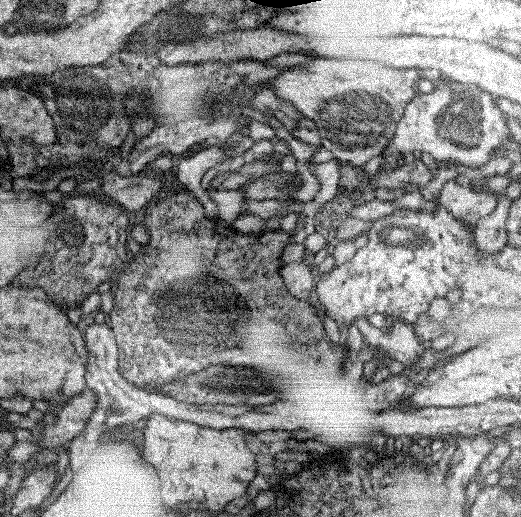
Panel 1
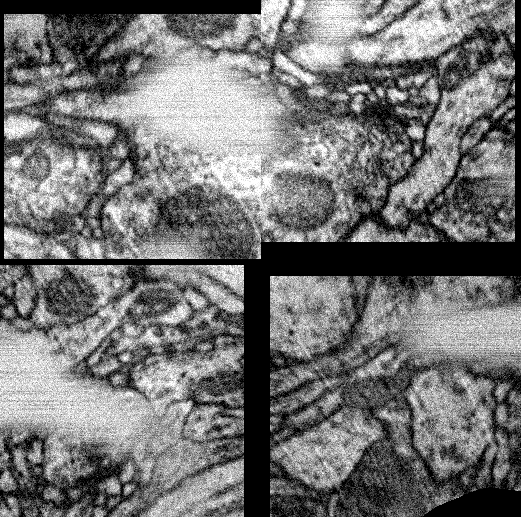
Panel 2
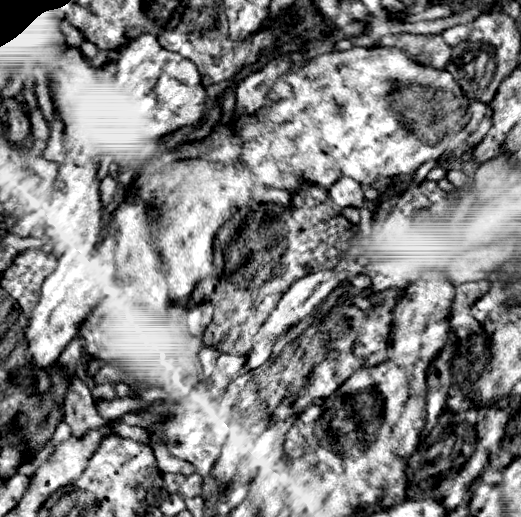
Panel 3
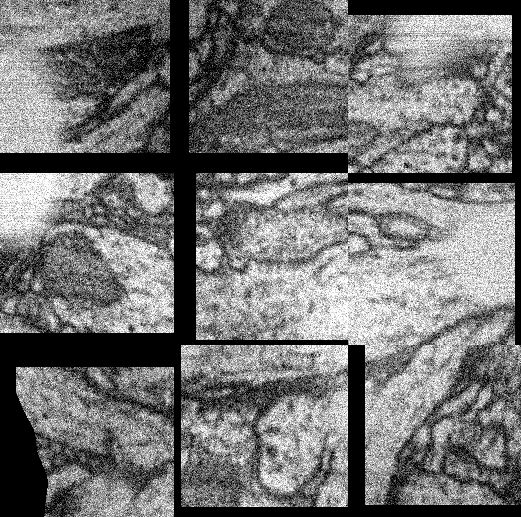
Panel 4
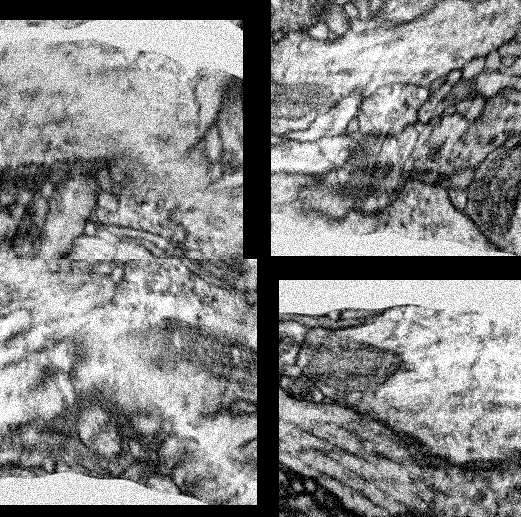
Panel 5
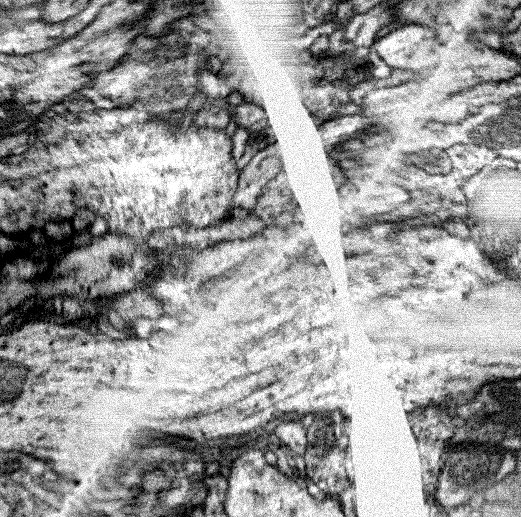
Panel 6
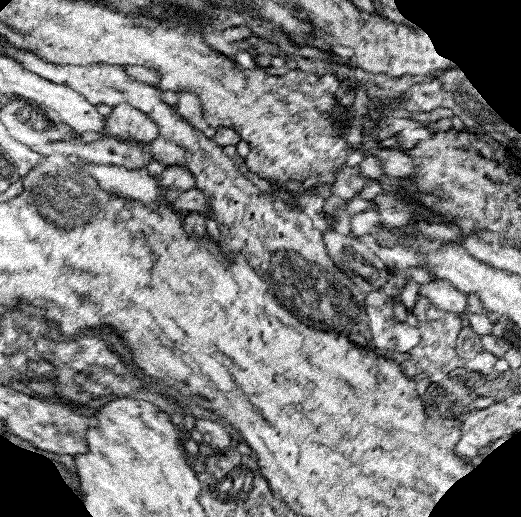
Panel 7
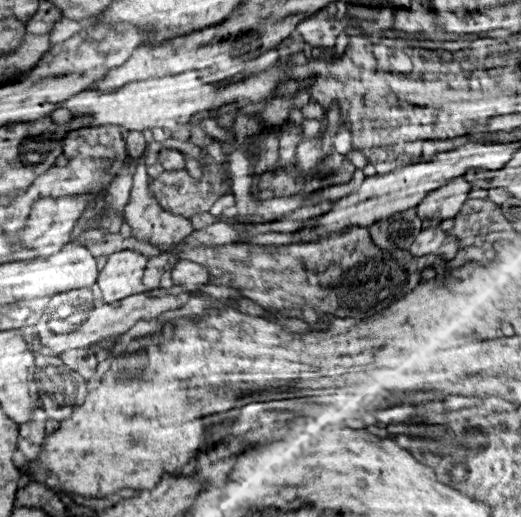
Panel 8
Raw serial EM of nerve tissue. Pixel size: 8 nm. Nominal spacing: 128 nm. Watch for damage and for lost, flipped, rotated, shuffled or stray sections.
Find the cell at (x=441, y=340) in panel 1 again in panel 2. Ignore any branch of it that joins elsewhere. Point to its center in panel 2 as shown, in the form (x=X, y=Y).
(x=217, y=377)

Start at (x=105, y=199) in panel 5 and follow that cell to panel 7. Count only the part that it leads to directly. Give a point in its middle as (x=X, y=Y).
(x=216, y=436)

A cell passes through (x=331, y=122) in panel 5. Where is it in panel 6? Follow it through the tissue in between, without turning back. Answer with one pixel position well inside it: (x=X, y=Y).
(x=264, y=166)

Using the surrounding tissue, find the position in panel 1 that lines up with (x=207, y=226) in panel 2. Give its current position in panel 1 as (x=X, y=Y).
(x=210, y=312)

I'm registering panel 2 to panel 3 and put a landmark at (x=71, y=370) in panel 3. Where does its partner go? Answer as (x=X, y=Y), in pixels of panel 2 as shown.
(x=137, y=496)

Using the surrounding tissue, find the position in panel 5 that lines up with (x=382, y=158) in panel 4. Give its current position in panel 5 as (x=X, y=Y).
(x=355, y=113)

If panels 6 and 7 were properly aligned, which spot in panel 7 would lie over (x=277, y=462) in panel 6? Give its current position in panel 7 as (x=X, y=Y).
(x=179, y=450)

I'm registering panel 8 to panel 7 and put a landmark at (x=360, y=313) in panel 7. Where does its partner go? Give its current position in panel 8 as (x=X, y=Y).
(x=415, y=258)

